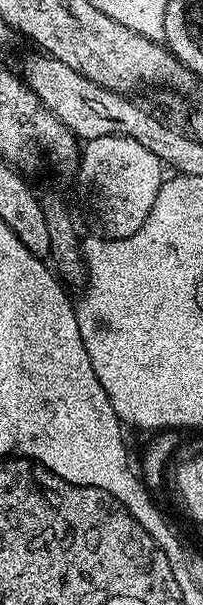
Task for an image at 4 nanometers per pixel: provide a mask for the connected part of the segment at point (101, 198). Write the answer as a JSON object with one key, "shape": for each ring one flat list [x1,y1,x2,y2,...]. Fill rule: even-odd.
{"shape":[[99,136,84,143,79,154,81,182,89,193,93,214,101,225,101,230,109,240,126,238,147,220,151,208,155,208,155,196,163,181,163,164,155,152,143,148,139,140,127,136]]}

